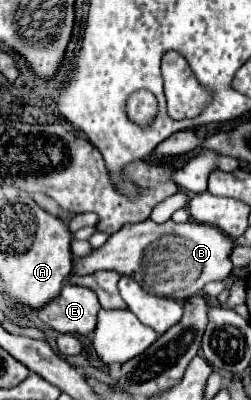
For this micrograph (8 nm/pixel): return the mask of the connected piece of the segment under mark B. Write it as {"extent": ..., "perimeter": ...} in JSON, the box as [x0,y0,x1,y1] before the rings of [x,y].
{"extent":[75,219,235,299],"perimeter":[[[147,219],[135,225],[125,225],[121,231],[113,233],[107,245],[93,251],[91,257],[83,257],[77,261],[75,273],[87,275],[99,269],[111,269],[119,275],[137,277],[137,281],[143,283],[143,289],[151,293],[171,299],[187,299],[191,295],[197,295],[207,283],[227,279],[233,269],[233,247],[235,241],[213,225],[203,225],[195,221],[167,221],[157,225]]]}

